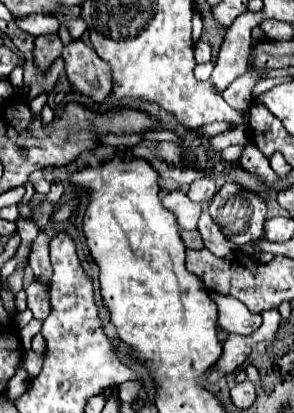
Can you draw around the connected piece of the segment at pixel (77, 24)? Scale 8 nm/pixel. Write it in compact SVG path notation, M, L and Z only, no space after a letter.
M77 18L66 23L66 28L73 39L80 38L87 30L87 25L84 20Z

